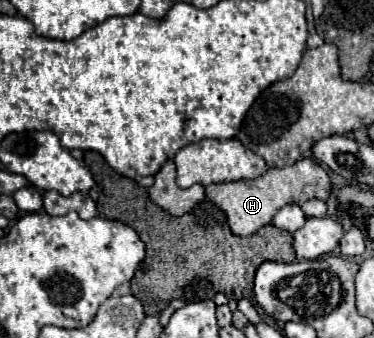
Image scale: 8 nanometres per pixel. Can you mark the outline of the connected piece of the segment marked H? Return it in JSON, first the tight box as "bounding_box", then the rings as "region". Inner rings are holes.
{"bounding_box":[206,158,330,236],"region":[[[310,158],[298,160],[294,166],[270,168],[264,176],[240,182],[220,182],[206,186],[206,198],[226,212],[228,226],[236,236],[250,236],[270,224],[284,204],[304,204],[306,200],[326,200],[330,194],[330,178],[326,170]]]}

